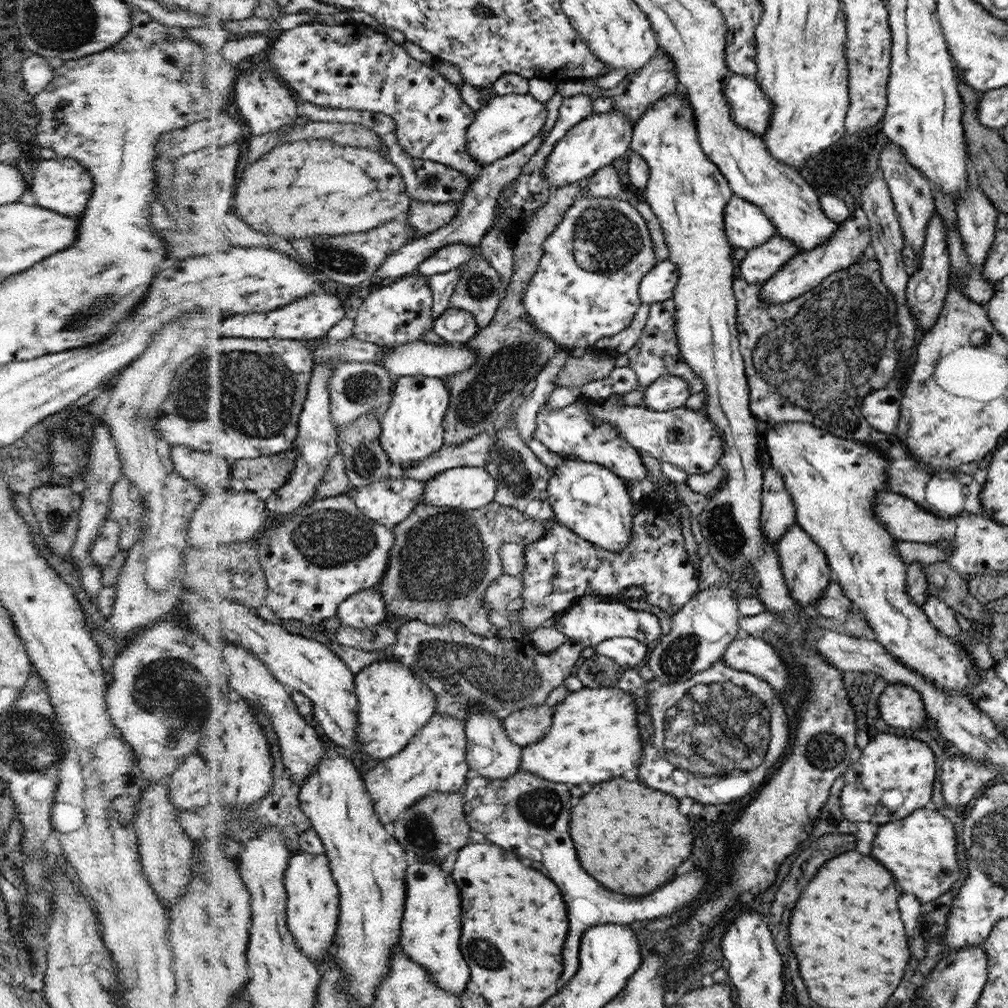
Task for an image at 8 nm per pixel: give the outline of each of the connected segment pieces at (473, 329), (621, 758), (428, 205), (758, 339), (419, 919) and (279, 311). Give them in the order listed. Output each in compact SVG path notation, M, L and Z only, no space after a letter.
M453 306L437 318L434 331L447 342L460 344L468 343L477 334L478 328L473 313Z
M617 686L570 692L555 706L552 727L540 741L522 747L519 770L562 784L600 784L638 768L645 742L638 730L634 696Z
M413 201L411 211L407 214L410 228L418 234L418 239L440 230L454 221L458 215L458 207L462 202L422 202Z
M875 258L866 259L866 263L854 263L853 266L836 271L828 279L824 279L820 286L789 303L770 304L770 300L762 300L762 283L750 284L744 277L734 280L734 292L737 298L741 354L745 360L745 373L749 378L750 407L753 408L755 417L768 424L812 424L830 435L881 449L886 456L890 456L888 490L909 497L923 509L934 512L926 501L926 486L931 478L944 474L932 472L924 464L914 460L912 452L899 438L874 429L861 414L865 399L873 391L884 389L898 366L896 342L888 342L894 338L898 340L898 332L894 330L896 302L882 282L879 262Z
M413 855L406 879L409 880L409 900L403 922L402 948L410 954L412 960L424 964L442 988L460 996L466 990L468 980L472 979L472 970L460 954L462 910L458 882L453 874L446 874L441 865L422 861Z
M324 292L322 295L308 295L302 299L296 299L285 307L277 308L270 312L256 312L243 315L228 315L221 332L228 338L247 339L300 339L312 341L327 337L329 332L340 324L348 316L344 302L332 292Z

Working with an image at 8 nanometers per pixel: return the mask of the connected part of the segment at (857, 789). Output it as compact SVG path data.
M882 733L872 736L861 751L858 761L846 771L840 792L842 814L848 822L883 825L905 819L930 802L936 768L934 754L924 740Z

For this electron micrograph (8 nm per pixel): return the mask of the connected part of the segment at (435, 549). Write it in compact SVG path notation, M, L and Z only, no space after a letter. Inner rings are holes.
M496 501L476 511L466 508L438 507L420 504L417 510L405 522L394 530L397 533L396 546L393 548L390 570L380 586L388 604L391 623L423 620L434 626L447 625L450 621L458 621L468 627L473 634L484 637L497 635L496 626L490 622L494 610L486 608L485 594L490 583L504 574L500 560L500 547L506 542L527 544L540 540L549 532L548 520L530 520L517 508L508 508Z

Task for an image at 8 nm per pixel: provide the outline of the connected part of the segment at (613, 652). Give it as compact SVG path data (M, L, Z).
M610 638L598 643L588 652L603 654L618 663L623 670L638 667L646 658L648 646L634 638Z

